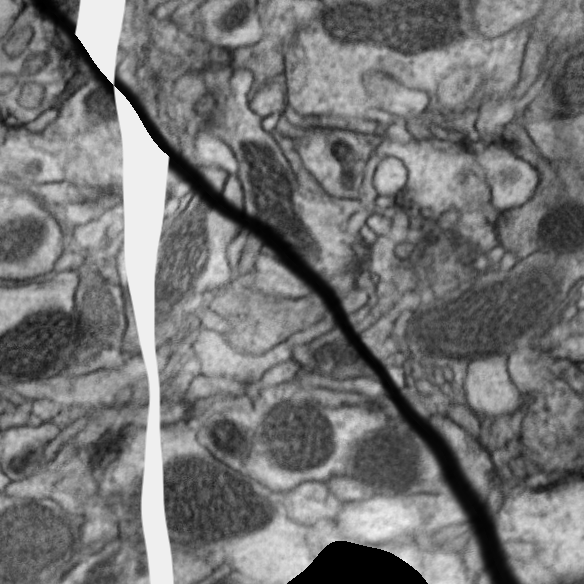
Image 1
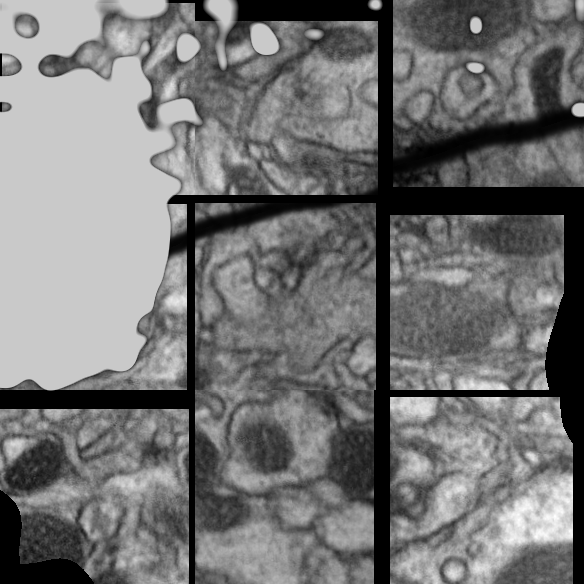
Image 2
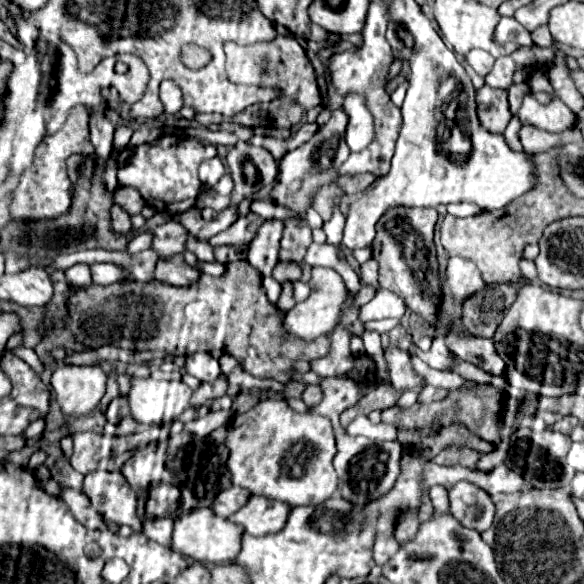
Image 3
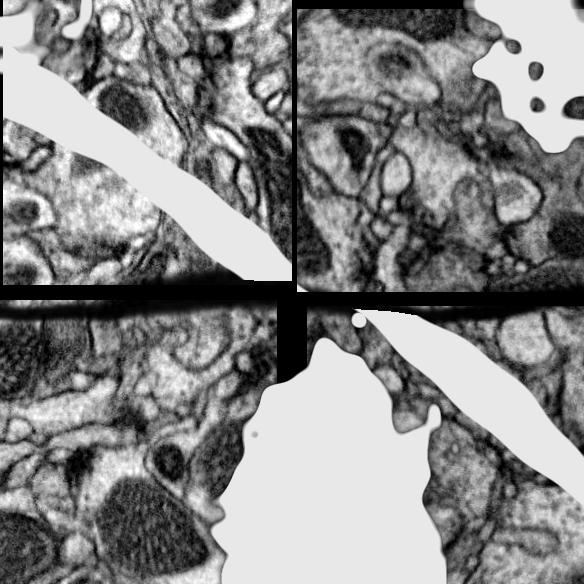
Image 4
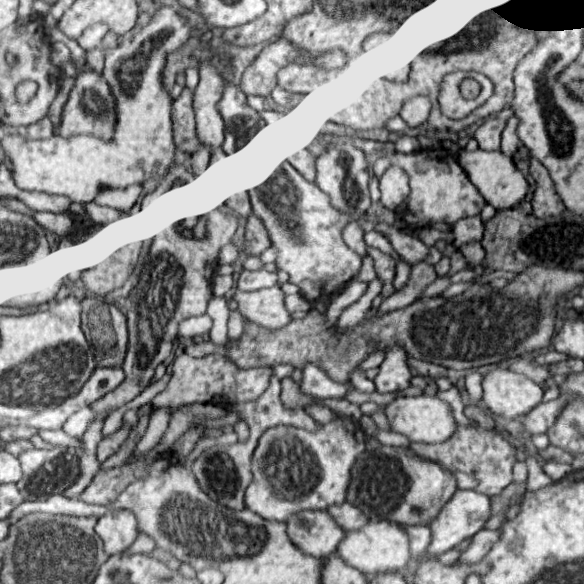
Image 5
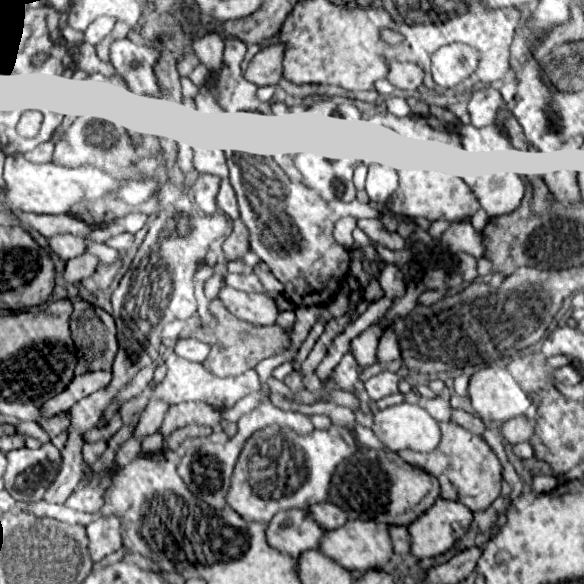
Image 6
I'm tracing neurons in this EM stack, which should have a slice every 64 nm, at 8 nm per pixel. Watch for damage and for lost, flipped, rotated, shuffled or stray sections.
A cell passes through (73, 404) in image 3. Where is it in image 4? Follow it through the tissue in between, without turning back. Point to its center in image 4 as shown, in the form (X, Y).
(524, 337)

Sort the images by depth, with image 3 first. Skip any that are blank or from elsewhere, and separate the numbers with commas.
3, 2, 5, 6, 1, 4

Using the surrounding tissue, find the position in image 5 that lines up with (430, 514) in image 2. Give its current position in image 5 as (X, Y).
(451, 527)

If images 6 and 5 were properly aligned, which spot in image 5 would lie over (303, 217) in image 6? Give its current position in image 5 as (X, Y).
(318, 223)

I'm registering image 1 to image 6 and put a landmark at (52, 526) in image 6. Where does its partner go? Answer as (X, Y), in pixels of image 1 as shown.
(47, 506)

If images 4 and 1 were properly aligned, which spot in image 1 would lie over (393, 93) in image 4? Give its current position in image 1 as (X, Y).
(379, 107)

